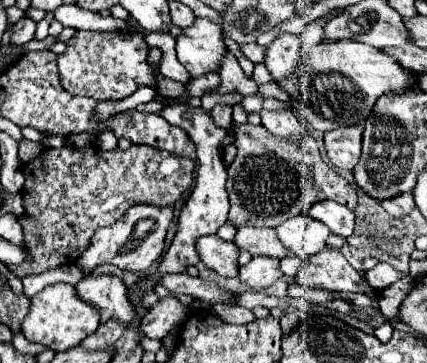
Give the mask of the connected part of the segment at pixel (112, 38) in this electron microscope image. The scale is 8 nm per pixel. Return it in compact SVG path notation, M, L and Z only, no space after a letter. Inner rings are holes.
M80 30L68 44L68 52L58 56L58 68L62 86L72 94L92 96L96 100L122 100L140 84L154 86L152 68L146 62L148 46L138 34Z

